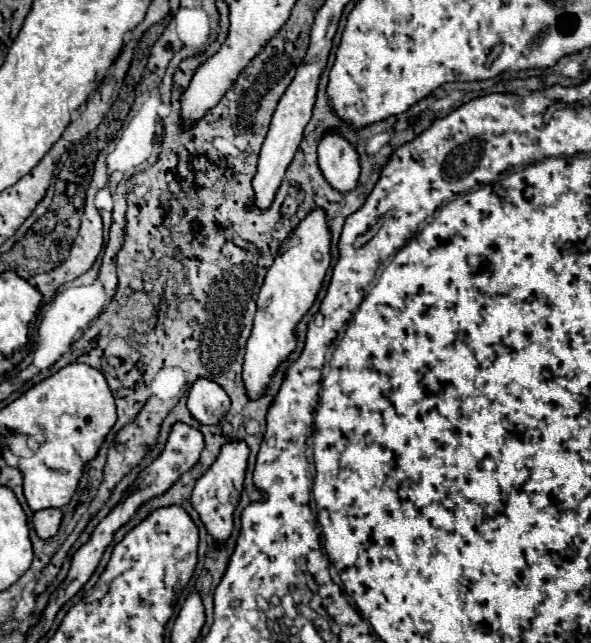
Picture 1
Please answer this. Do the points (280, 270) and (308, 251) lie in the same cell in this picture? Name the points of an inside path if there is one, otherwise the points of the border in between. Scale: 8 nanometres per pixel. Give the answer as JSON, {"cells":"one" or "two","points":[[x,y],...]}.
{"cells":"one","points":[[294,265]]}

